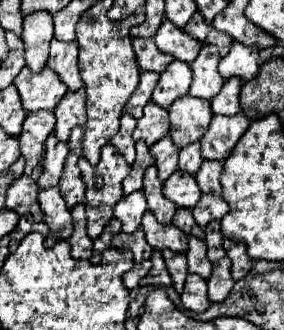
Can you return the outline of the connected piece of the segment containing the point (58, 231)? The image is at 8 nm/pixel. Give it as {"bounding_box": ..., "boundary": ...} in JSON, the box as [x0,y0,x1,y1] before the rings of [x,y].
{"bounding_box":[38,187,72,239],"boundary":[[[58,187],[46,189],[38,193],[38,203],[44,215],[44,223],[50,227],[52,235],[56,239],[68,239],[72,235],[72,215],[66,203],[62,201],[62,195]]]}

